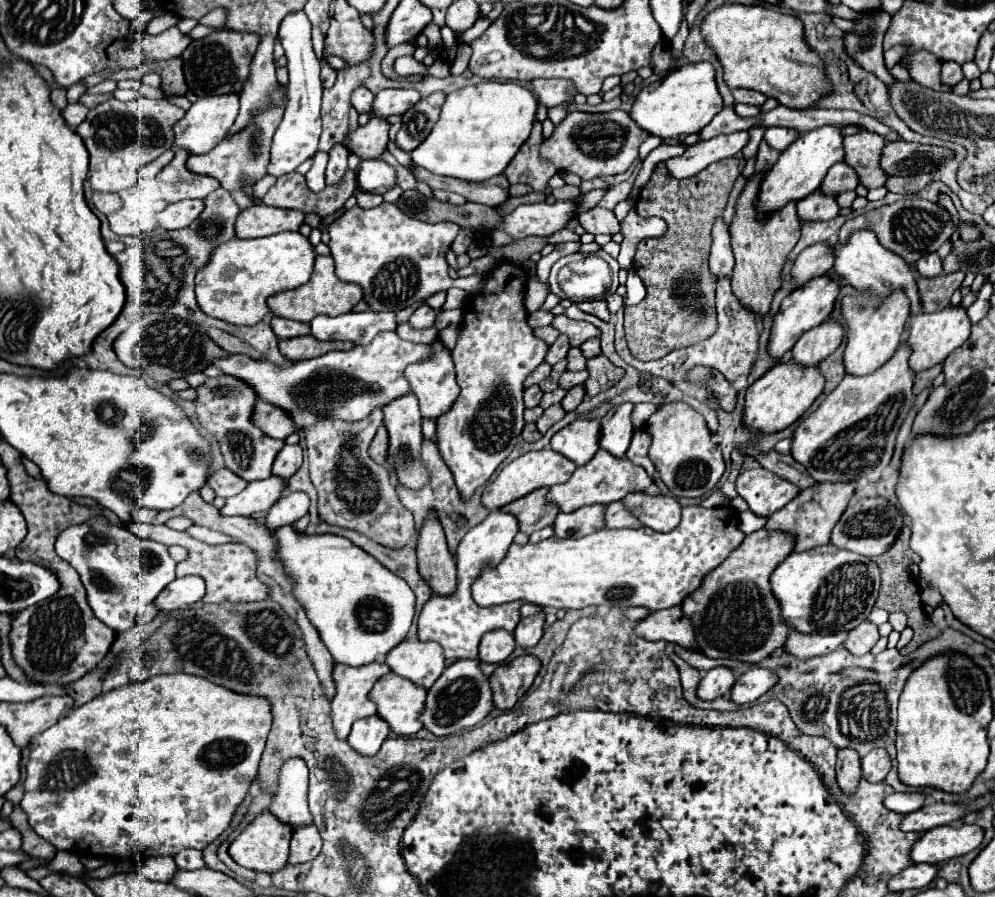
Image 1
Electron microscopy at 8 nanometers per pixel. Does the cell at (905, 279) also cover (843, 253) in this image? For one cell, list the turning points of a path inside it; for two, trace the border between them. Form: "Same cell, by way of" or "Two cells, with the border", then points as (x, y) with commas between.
Same cell, by way of (874, 272)

